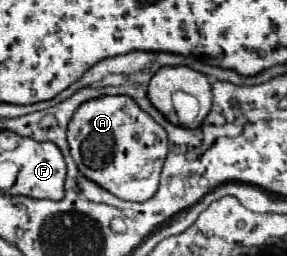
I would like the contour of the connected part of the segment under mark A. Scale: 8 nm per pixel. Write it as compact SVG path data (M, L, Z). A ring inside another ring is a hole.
M103 95L85 101L69 123L67 141L79 171L99 187L127 201L147 201L155 195L167 155L167 133L131 97Z

